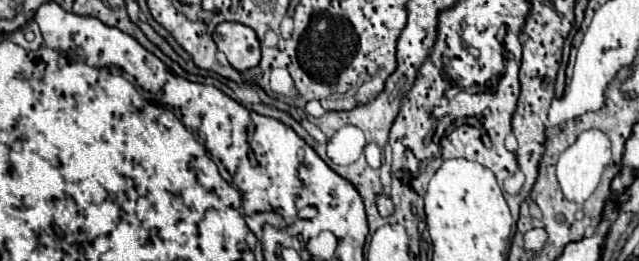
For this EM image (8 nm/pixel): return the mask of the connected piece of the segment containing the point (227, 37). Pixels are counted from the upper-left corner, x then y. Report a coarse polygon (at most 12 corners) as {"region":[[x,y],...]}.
{"region":[[221,22],[213,40],[239,72],[261,60],[257,34]]}

